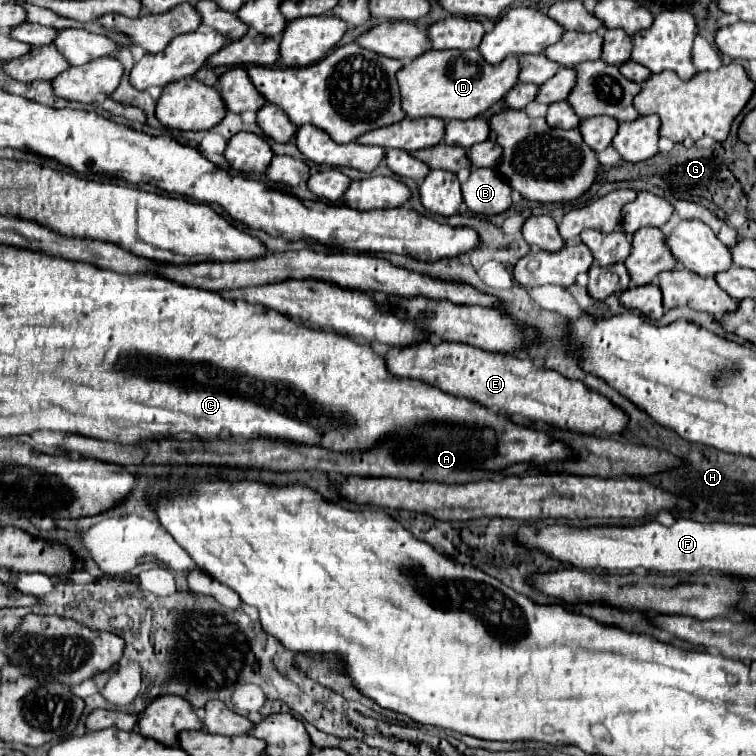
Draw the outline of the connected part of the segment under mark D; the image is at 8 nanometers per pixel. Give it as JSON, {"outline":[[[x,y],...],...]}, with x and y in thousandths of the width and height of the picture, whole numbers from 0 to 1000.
{"outline":[[[566,66],[556,77],[545,79],[537,85],[526,98],[526,111],[529,111],[529,127],[532,127],[532,146],[537,148],[540,156],[561,156],[561,153],[577,153],[585,159],[619,159],[640,151],[651,138],[661,135],[685,108],[685,74],[669,74],[664,85],[646,85],[632,66]]]}

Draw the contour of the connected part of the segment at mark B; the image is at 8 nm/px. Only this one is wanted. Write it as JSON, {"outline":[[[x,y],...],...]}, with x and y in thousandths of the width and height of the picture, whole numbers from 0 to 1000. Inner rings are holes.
{"outline":[[[627,222],[622,235],[611,243],[611,259],[619,278],[627,283],[653,286],[664,283],[677,272],[677,249],[659,225]]]}

